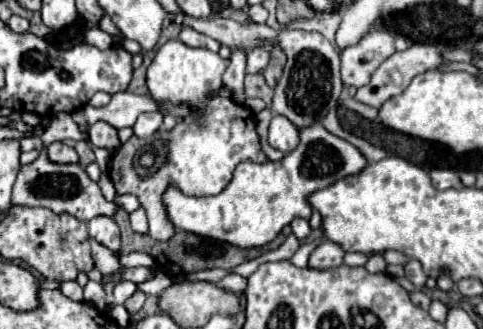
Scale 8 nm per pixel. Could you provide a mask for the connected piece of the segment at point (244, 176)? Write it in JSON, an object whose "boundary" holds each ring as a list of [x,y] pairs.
{"boundary":[[[320,122],[308,128],[300,128],[298,132],[300,144],[282,160],[264,164],[242,162],[236,168],[232,182],[216,196],[196,198],[186,196],[176,188],[168,188],[164,194],[164,202],[176,230],[222,240],[238,248],[264,246],[272,242],[280,234],[280,230],[294,218],[312,216],[308,198],[316,190],[328,188],[342,178],[360,174],[368,164],[368,160],[356,146],[340,140],[338,136],[332,136],[332,132],[328,132]]]}

